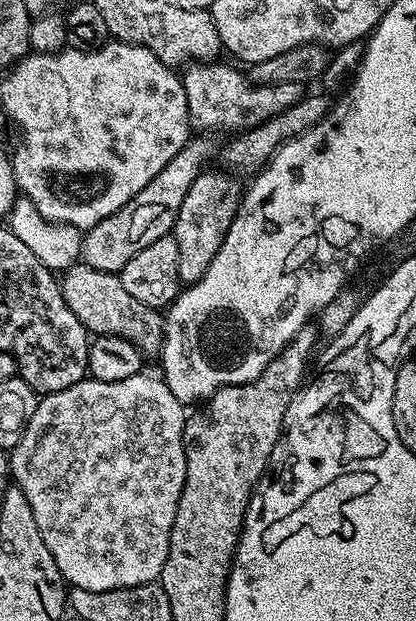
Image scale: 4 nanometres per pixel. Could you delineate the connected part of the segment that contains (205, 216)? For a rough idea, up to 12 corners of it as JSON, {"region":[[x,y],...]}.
{"region":[[204,171],[172,235],[180,282],[208,271],[236,219],[244,185]]}

